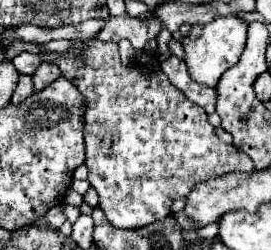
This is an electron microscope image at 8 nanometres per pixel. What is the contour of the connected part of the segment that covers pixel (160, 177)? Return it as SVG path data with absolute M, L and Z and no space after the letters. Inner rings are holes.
M89 39L83 41L83 45L85 49L71 47L65 53L57 53L53 63L59 65L65 79L73 81L83 95L85 105L81 109L81 119L85 129L85 165L89 169L89 183L99 193L99 207L111 225L137 229L155 223L165 219L171 213L173 201L189 195L193 185L233 171L253 171L253 161L235 145L225 145L207 121L207 113L195 103L189 103L189 99L169 83L161 69L153 69L141 61L123 65L117 43Z

